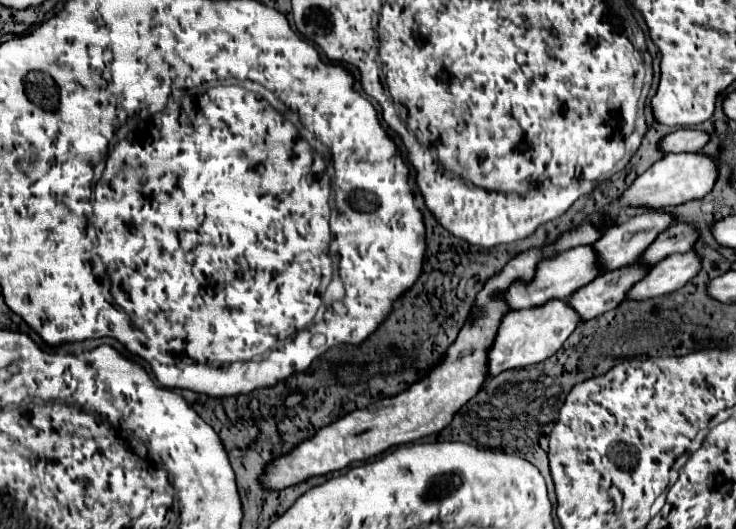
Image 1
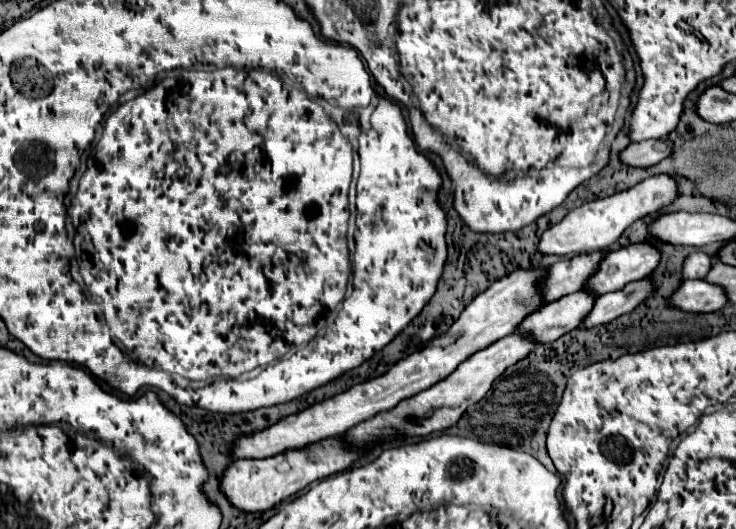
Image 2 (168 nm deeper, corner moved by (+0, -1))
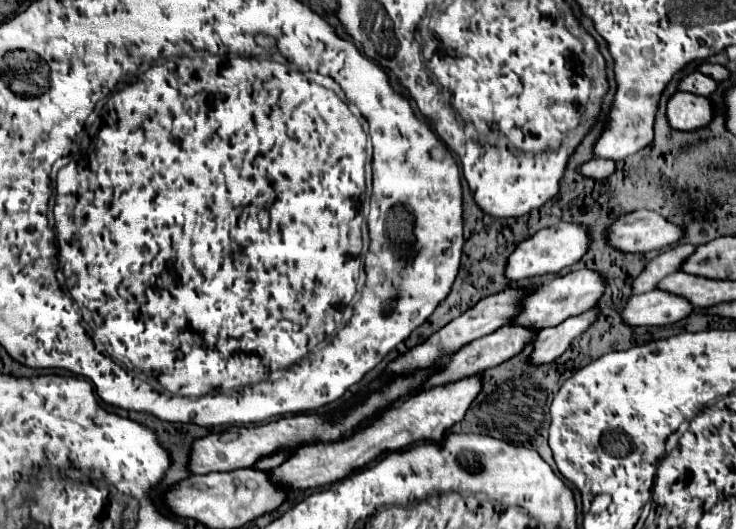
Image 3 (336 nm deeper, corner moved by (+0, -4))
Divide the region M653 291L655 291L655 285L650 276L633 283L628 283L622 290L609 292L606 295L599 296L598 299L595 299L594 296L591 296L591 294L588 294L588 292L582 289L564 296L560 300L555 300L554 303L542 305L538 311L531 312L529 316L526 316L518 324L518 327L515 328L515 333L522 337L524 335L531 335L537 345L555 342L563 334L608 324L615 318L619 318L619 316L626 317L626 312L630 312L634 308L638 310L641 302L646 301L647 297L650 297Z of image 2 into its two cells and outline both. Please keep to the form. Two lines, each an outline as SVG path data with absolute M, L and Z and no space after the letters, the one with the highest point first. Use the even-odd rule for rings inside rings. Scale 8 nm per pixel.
M644 277L642 280L628 283L622 290L609 292L606 295L594 299L594 305L590 312L583 316L580 330L592 329L596 326L608 324L619 316L627 316L626 312L638 310L642 301L655 291L654 281L651 277Z
M582 289L542 305L518 324L515 333L522 337L531 335L537 345L555 342L563 334L580 330L583 316L590 312L594 299Z

